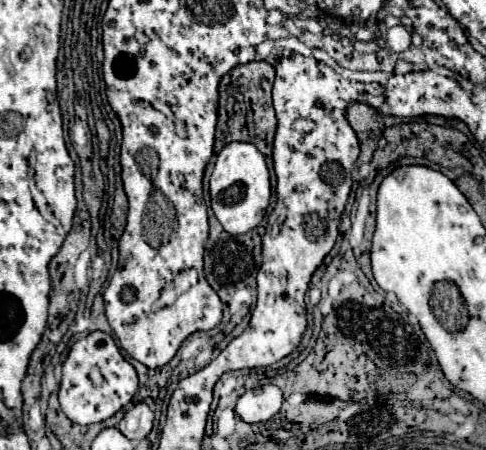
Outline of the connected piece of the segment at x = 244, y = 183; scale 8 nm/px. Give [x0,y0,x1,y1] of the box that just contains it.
[211,142,271,236]

